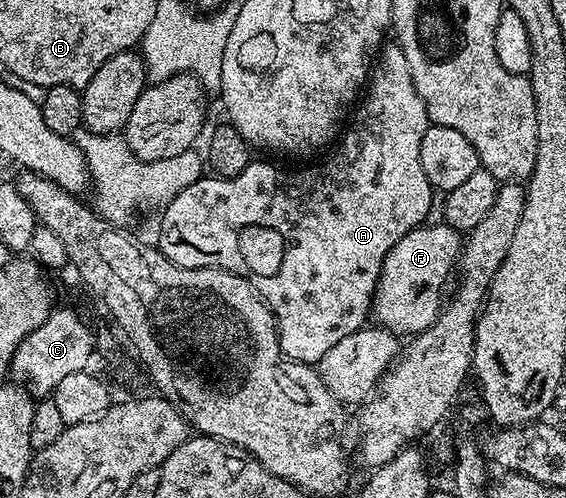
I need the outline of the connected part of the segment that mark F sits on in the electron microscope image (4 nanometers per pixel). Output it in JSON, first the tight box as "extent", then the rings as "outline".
{"extent":[373,224,464,336],"outline":[[[445,224],[430,225],[417,226],[415,230],[408,232],[400,240],[396,240],[392,252],[388,252],[388,256],[384,260],[382,275],[378,278],[378,283],[374,289],[373,321],[381,326],[383,330],[391,330],[393,334],[399,336],[419,334],[427,330],[438,319],[438,313],[444,308],[444,299],[447,297],[446,285],[449,284],[450,277],[453,274],[455,277],[456,267],[460,262],[464,245],[463,235],[455,230],[453,226]]]}

